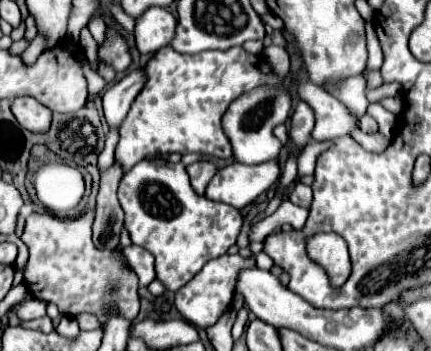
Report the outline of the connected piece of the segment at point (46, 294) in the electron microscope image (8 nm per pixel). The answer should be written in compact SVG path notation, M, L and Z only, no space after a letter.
M87 210L77 218L57 218L49 212L35 212L27 216L27 226L21 236L29 248L25 284L35 298L57 304L63 316L91 312L105 322L105 310L115 306L125 318L133 320L139 312L137 276L121 254L95 248L91 240L93 218L93 210Z

